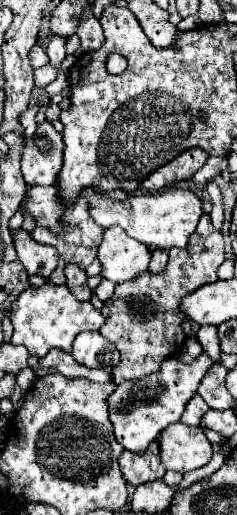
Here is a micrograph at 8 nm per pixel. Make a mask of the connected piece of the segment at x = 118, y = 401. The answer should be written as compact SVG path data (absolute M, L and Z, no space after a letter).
M204 353L192 365L180 365L178 359L166 359L158 373L152 373L138 381L126 381L118 385L108 397L110 421L118 443L126 451L142 455L164 427L180 421L188 399L196 393L200 379L206 375L212 363L214 361Z

